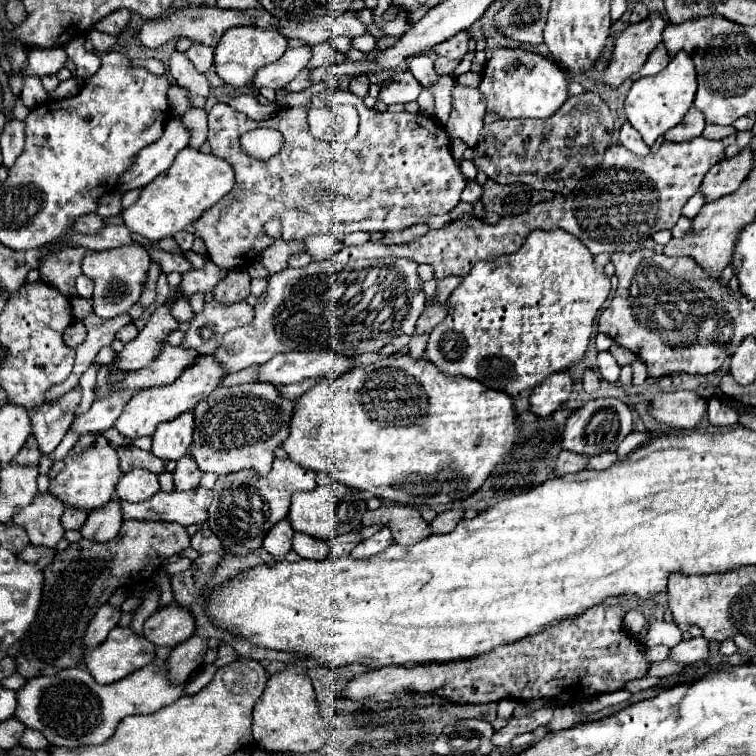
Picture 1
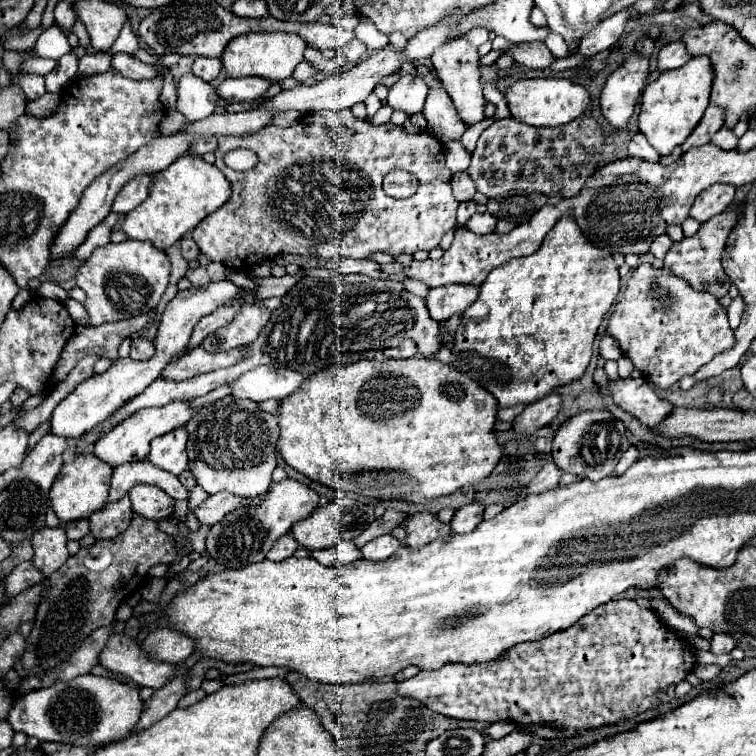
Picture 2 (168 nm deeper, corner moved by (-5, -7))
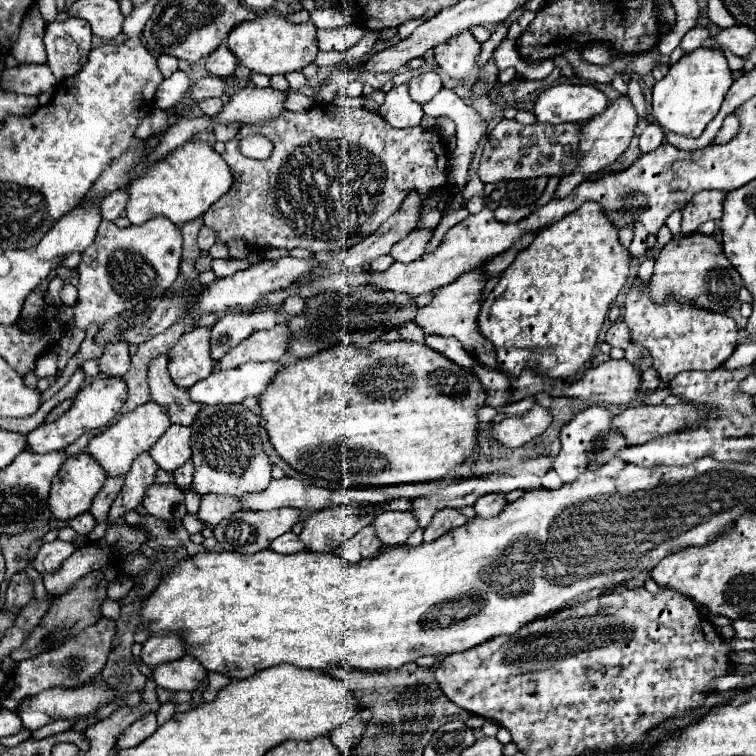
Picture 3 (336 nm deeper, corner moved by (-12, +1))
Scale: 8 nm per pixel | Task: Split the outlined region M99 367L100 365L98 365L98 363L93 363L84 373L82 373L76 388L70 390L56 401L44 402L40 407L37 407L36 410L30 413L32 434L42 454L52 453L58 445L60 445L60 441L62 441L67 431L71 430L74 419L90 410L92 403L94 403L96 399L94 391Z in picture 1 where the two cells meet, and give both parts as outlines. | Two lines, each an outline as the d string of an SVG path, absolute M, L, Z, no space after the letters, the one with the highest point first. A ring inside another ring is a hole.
M93 363L84 373L82 373L78 380L78 386L81 388L81 401L76 409L75 418L89 411L92 403L94 403L96 399L94 391L99 367L100 365L98 365L98 363Z
M80 386L56 401L44 402L31 412L32 434L42 454L52 453L71 430L81 399Z

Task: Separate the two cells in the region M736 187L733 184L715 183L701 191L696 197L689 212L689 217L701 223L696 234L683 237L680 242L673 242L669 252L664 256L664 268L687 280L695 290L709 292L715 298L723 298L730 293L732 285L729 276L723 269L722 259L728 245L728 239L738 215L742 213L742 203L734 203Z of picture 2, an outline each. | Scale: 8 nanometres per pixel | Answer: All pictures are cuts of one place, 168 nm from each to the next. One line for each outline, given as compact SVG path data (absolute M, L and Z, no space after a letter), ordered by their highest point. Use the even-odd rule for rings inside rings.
M715 183L701 191L696 197L689 212L689 217L700 223L707 222L712 216L721 214L726 208L734 205L736 187L733 184Z
M734 203L721 214L712 216L707 222L701 223L701 227L693 236L683 237L680 242L673 242L669 252L662 259L664 268L673 272L673 275L687 280L695 290L709 292L715 298L720 299L730 293L732 282L723 269L722 259L740 213L742 213L742 203Z

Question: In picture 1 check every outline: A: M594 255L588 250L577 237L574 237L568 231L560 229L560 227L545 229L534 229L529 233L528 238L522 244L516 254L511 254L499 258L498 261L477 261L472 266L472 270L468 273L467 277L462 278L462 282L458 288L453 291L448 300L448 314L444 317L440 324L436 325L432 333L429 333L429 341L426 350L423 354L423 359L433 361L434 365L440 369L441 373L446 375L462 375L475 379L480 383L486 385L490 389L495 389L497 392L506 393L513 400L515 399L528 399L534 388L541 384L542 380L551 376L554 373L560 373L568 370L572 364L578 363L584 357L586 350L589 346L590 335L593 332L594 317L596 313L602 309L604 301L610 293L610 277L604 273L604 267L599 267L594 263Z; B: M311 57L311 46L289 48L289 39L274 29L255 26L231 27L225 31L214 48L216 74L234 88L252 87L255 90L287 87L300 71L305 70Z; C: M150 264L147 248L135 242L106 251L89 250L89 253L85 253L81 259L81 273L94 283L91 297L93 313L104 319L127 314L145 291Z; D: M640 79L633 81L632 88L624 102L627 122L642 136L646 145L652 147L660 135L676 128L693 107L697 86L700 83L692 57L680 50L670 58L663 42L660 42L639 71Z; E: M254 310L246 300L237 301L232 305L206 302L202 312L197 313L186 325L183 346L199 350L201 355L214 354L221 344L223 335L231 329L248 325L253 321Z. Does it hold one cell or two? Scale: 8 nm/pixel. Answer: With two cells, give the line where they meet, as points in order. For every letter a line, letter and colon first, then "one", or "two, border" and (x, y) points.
A: one
B: two, border (288, 49), (275, 60), (258, 68), (247, 83), (248, 85)
C: one
D: two, border (671, 58), (658, 72), (641, 77)
E: one

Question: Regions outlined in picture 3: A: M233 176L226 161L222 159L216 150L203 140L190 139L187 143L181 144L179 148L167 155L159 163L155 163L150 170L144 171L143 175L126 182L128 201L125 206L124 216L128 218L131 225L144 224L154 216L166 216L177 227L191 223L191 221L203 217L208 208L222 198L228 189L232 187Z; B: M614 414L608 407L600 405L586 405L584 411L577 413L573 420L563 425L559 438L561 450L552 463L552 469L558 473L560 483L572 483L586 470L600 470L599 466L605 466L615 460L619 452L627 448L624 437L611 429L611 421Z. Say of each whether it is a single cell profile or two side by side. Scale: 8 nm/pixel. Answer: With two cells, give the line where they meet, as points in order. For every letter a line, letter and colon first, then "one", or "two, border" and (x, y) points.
A: one
B: one

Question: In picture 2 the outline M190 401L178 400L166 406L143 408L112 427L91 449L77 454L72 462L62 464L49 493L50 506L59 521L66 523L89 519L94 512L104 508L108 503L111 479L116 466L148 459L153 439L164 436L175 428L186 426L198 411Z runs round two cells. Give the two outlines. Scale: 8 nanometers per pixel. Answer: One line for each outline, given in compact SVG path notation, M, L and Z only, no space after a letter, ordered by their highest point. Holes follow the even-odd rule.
M190 399L178 400L178 402L172 402L166 406L143 408L143 410L135 412L97 440L91 448L92 453L97 456L97 459L110 464L113 469L120 464L148 459L153 439L164 436L175 428L186 426L197 415L198 409L195 409L190 401Z
M91 449L77 454L75 460L62 464L55 483L49 493L50 506L61 523L89 519L108 503L111 479L114 469L110 464L97 459Z

